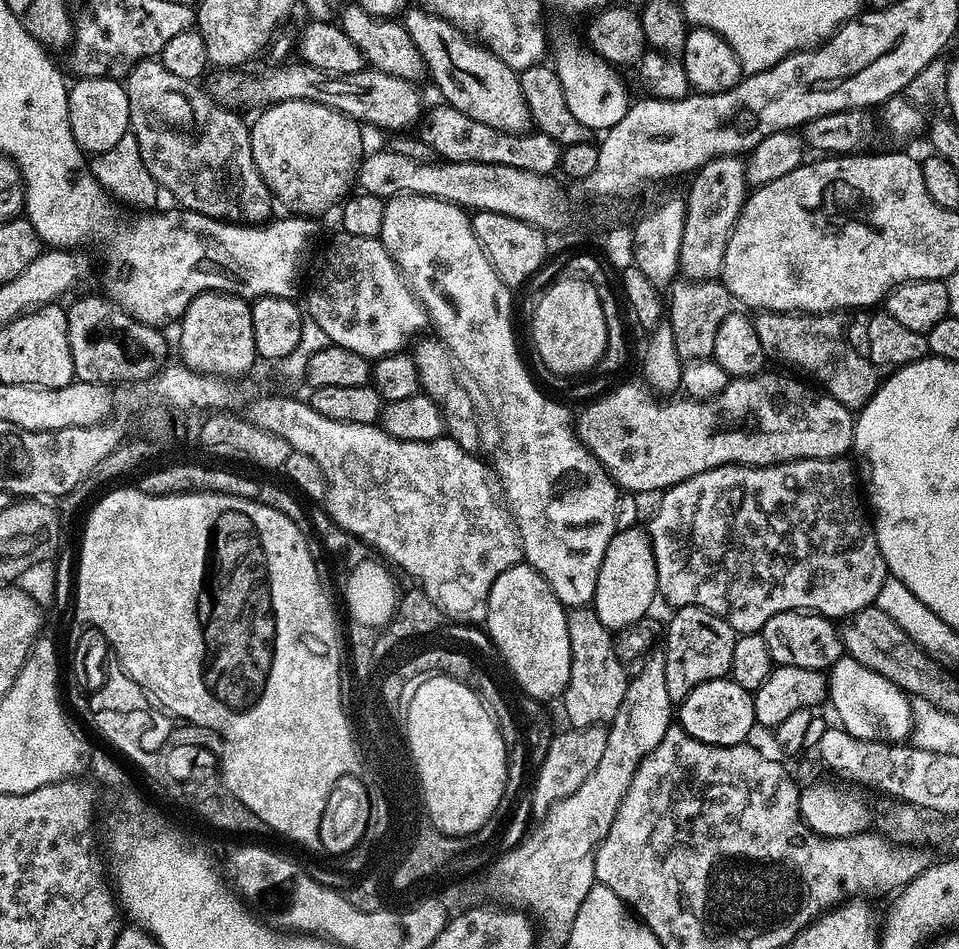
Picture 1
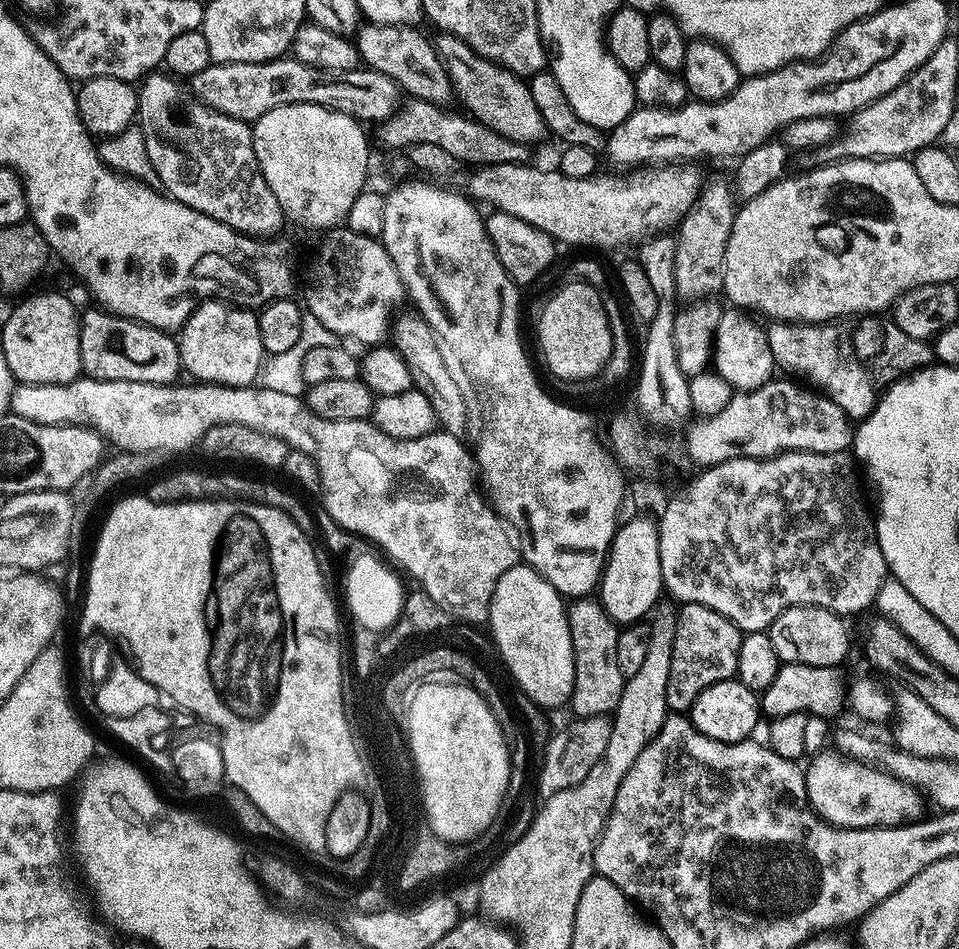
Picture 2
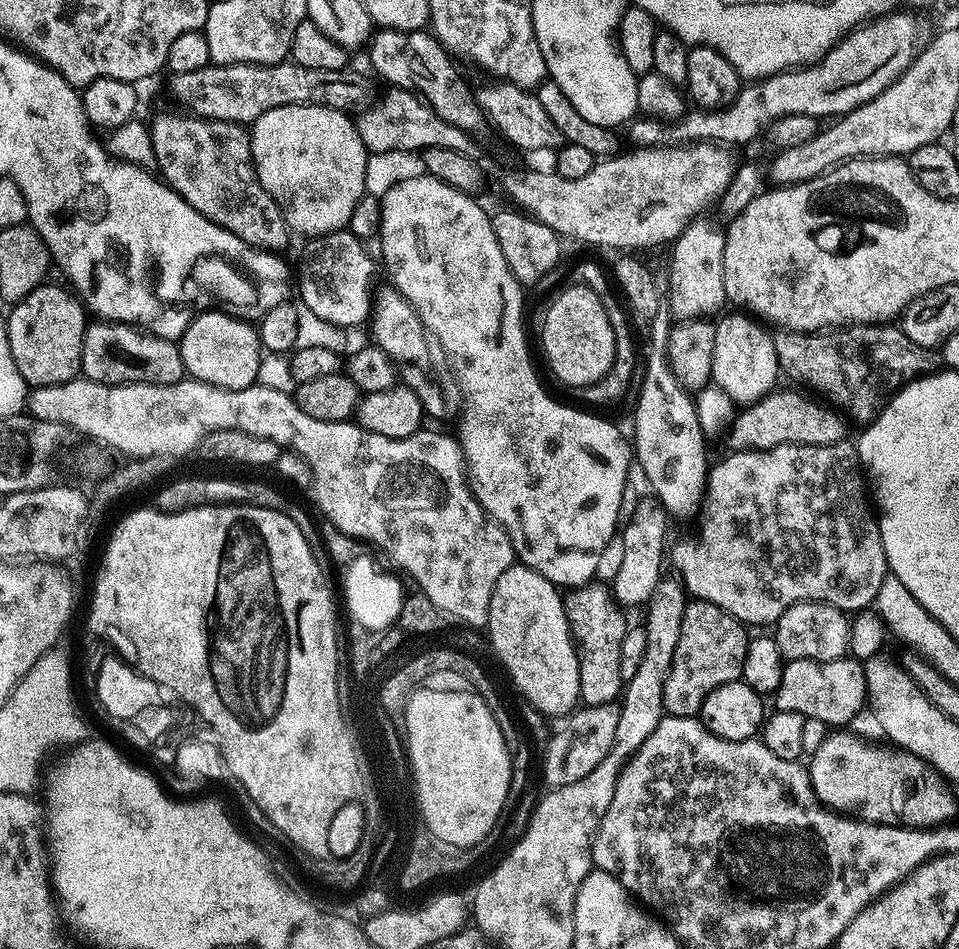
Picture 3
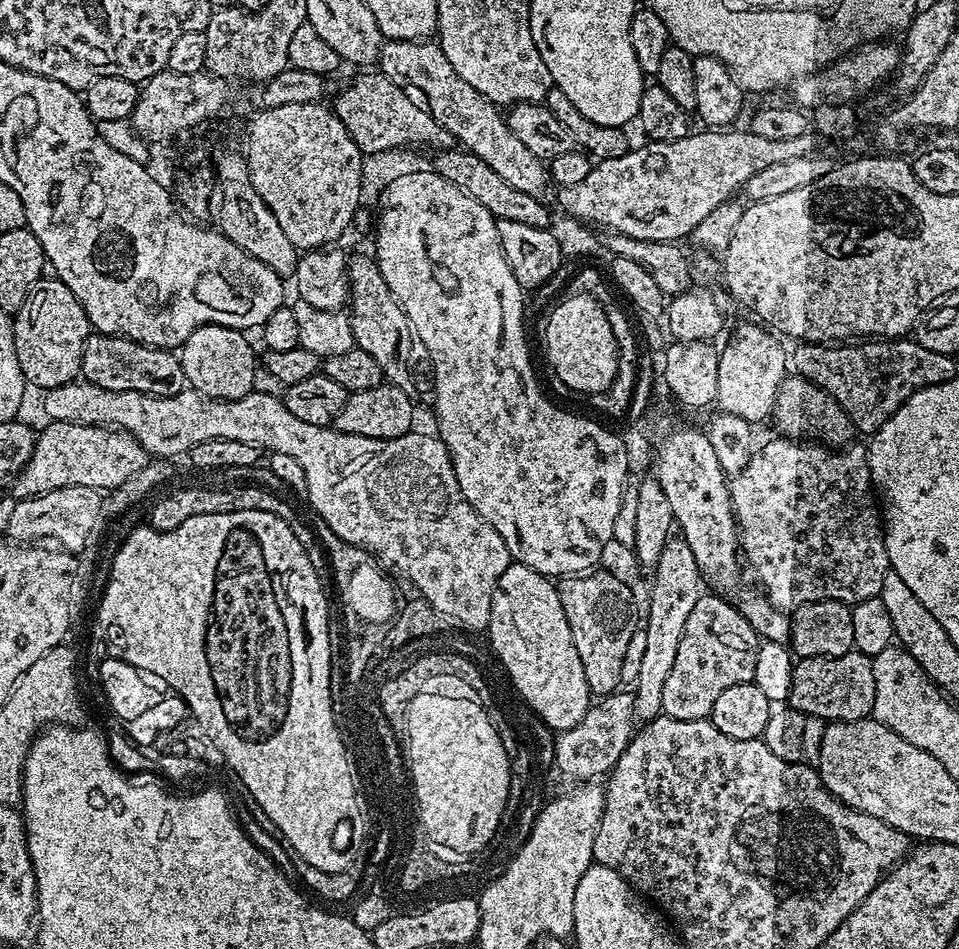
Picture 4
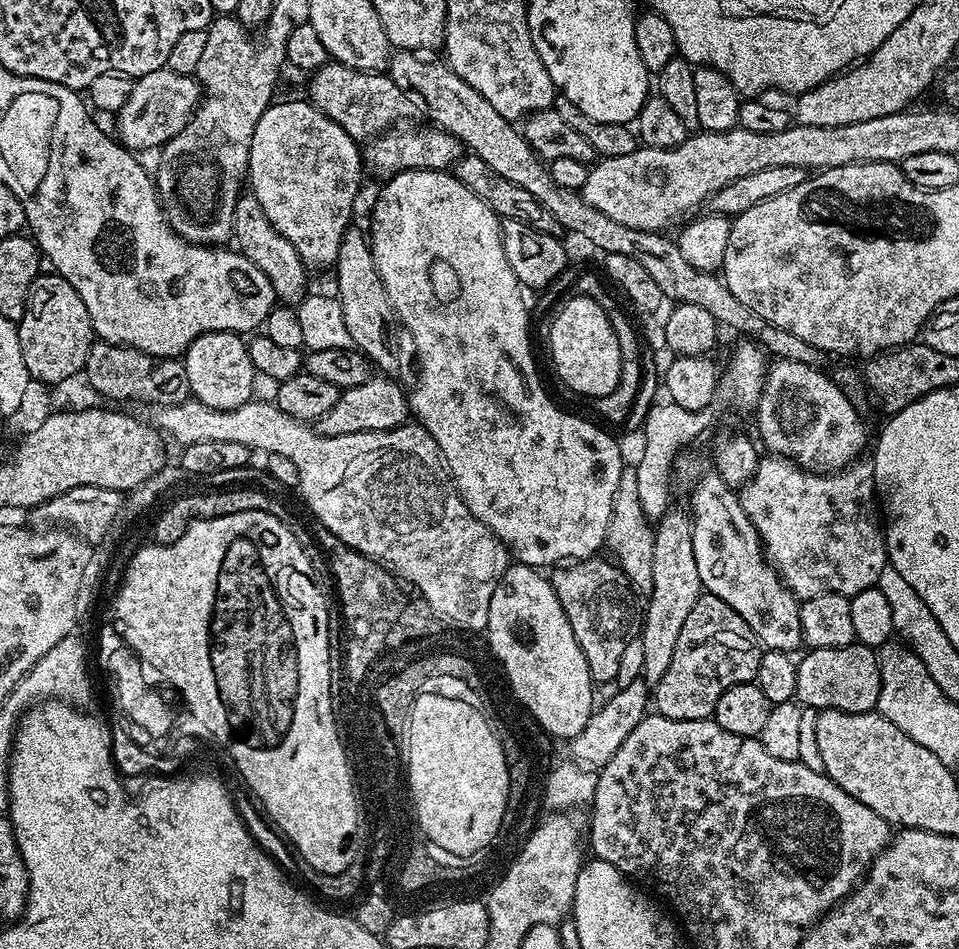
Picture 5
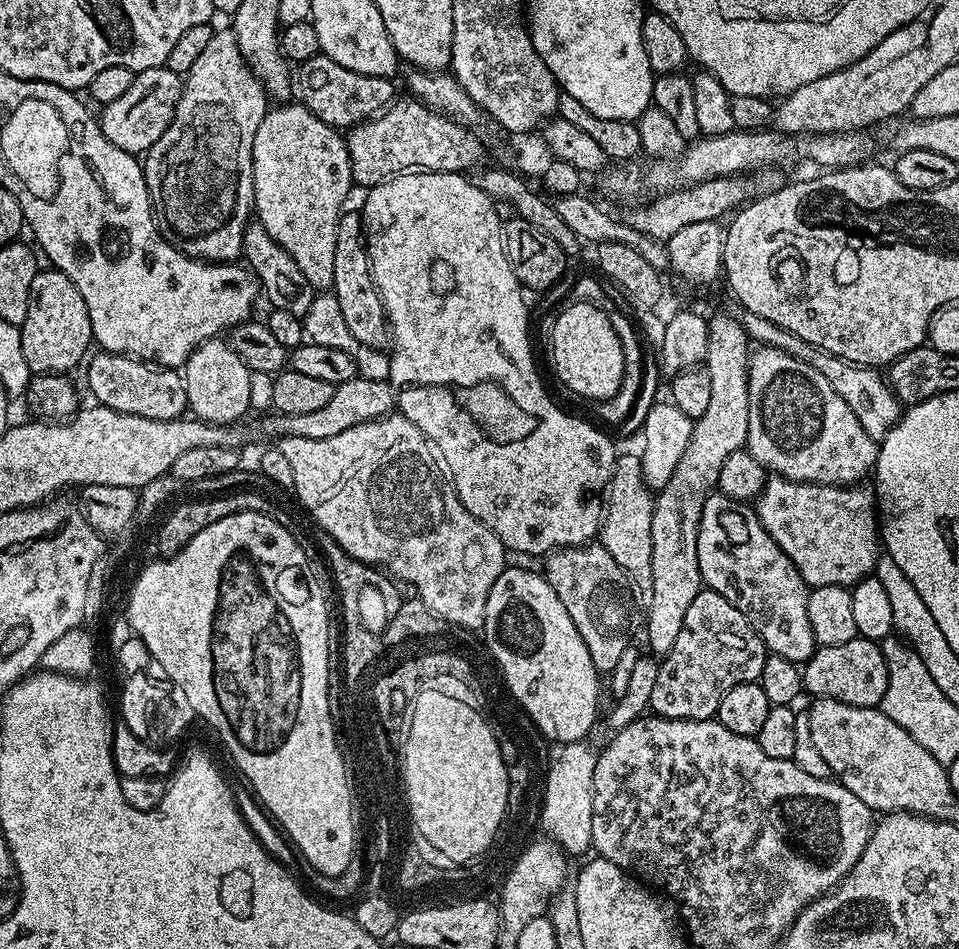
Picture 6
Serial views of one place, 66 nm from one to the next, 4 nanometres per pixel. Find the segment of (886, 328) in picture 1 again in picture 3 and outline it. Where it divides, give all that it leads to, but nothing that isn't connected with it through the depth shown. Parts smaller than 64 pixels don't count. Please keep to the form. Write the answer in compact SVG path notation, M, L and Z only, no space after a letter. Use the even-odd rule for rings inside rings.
M854 324L823 334L780 330L774 339L779 371L816 392L825 392L849 421L857 420L860 426L875 420L892 393L899 392L911 380L932 376L942 368L941 353L918 346L918 342L906 338L900 326Z

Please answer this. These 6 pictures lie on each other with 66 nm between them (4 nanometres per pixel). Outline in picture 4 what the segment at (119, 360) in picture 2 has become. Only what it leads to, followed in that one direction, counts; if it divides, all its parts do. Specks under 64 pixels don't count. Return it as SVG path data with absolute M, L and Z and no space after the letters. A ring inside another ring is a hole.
M89 335L80 370L87 383L102 386L102 390L134 390L151 396L173 396L186 388L182 362L175 351L152 348L124 336Z

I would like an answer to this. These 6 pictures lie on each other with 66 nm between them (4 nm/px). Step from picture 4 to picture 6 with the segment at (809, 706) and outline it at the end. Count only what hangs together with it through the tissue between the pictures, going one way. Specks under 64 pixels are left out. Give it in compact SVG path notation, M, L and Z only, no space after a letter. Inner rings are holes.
M857 638L842 646L820 646L802 668L803 691L809 697L829 696L838 702L863 708L880 708L887 688L888 672L881 645L875 640Z

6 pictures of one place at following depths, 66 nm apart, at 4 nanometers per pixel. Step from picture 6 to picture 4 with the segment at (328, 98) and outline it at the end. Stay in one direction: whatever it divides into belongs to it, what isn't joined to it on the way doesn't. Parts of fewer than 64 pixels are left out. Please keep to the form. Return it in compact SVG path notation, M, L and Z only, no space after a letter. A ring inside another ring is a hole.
M368 70L365 76L356 76L340 93L336 96L336 101L330 104L333 112L346 126L348 133L357 146L360 147L361 153L369 154L378 151L389 151L391 148L403 149L405 146L420 146L418 144L438 144L441 149L451 149L454 141L449 132L438 122L430 113L423 103L414 101L408 97L409 93L403 88L394 86L390 78L381 76L379 71Z

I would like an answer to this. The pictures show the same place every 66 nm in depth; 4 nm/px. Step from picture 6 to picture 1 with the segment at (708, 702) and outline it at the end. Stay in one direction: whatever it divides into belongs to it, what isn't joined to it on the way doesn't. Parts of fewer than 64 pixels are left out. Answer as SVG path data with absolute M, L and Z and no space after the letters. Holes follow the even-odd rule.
M694 606L675 609L668 624L668 637L662 651L666 662L666 694L674 702L682 702L694 686L711 680L723 680L732 671L737 633L722 616Z

